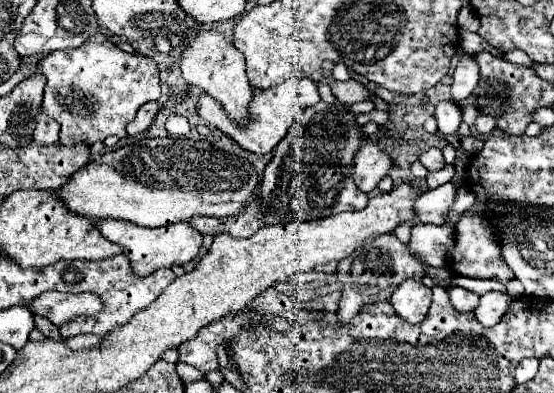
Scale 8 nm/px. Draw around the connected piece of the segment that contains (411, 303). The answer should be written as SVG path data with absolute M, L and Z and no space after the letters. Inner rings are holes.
M406 279L390 297L390 303L396 309L396 313L408 323L424 321L430 309L430 301L432 289L416 279Z

